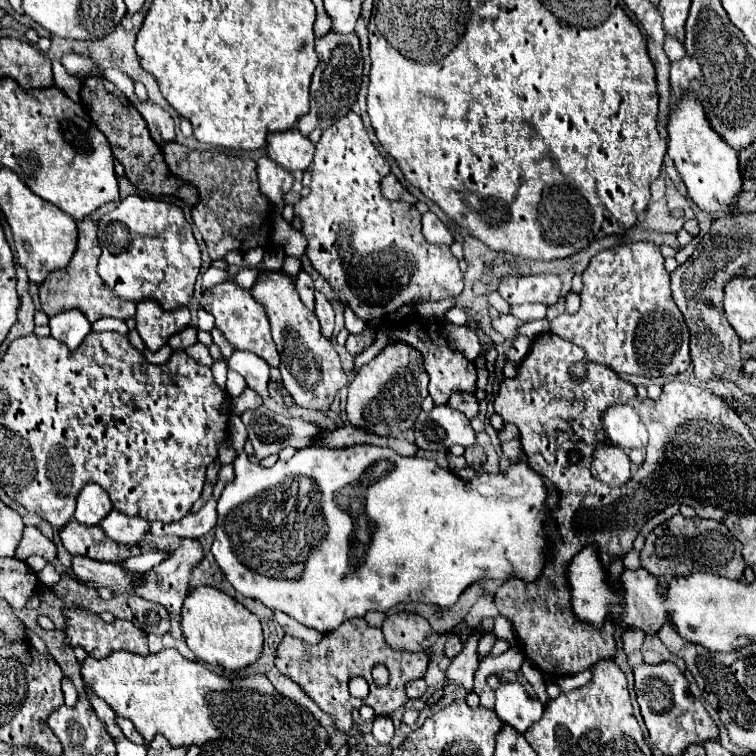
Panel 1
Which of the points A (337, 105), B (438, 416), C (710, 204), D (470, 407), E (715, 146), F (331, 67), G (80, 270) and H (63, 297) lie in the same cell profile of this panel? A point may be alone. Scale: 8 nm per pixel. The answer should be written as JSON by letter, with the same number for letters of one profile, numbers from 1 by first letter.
{"A":1,"B":2,"C":3,"D":4,"E":3,"F":1,"G":5,"H":5}

